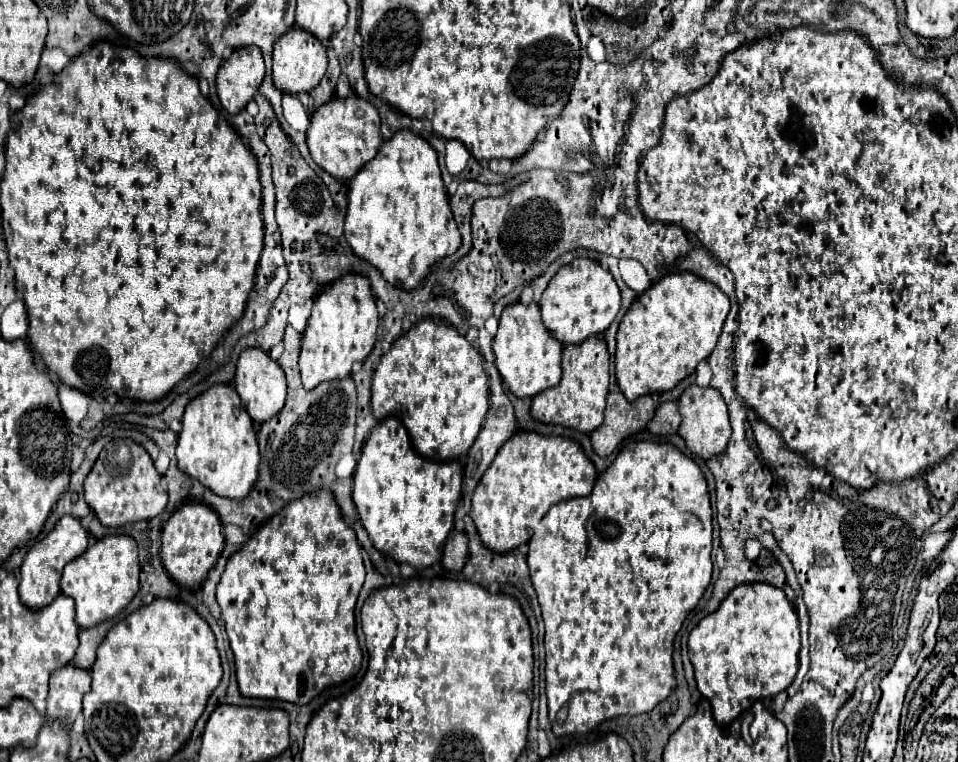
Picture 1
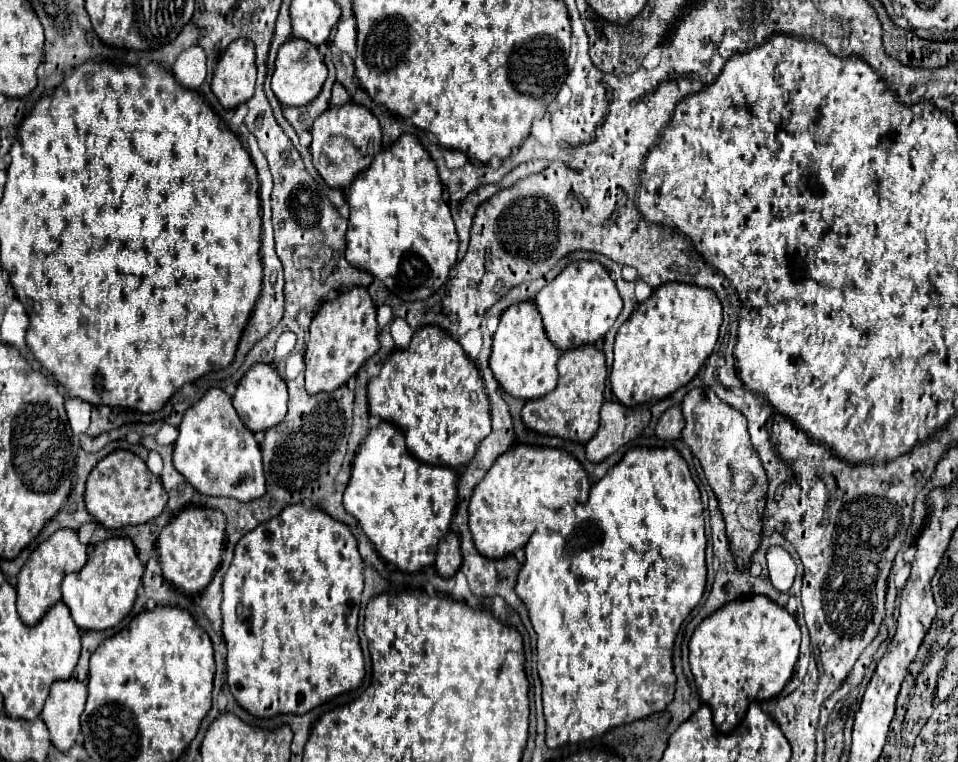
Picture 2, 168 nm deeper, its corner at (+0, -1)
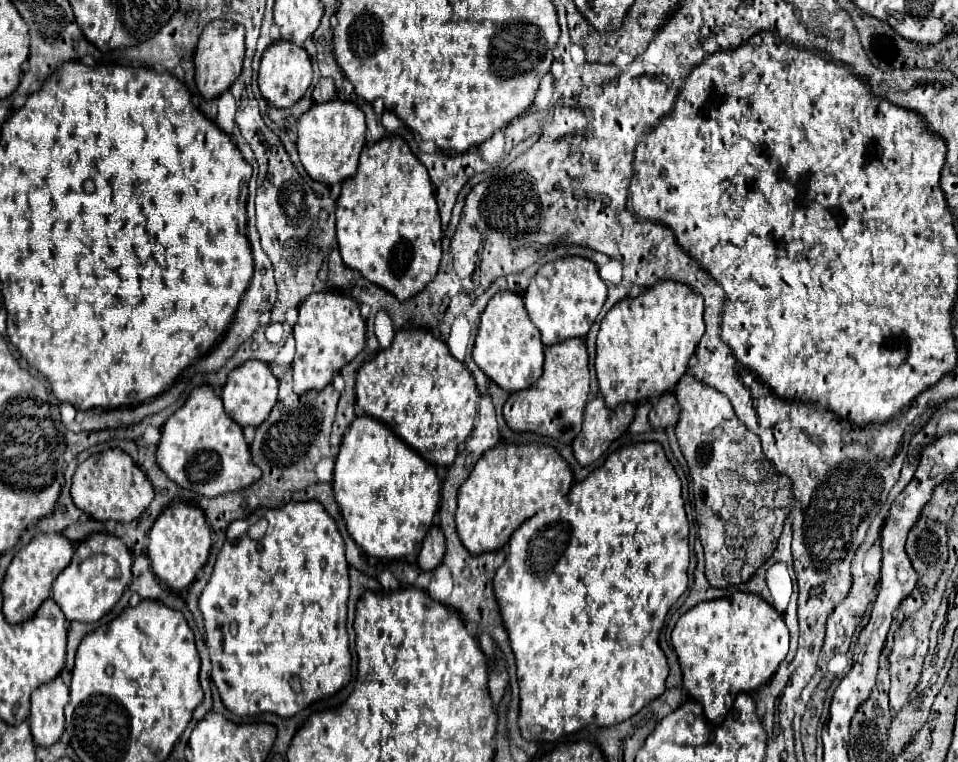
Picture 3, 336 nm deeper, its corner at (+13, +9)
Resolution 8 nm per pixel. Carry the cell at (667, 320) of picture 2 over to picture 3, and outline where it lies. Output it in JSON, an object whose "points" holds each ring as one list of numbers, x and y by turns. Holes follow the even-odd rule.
{"points":[[662,280,636,298,624,298,600,322,596,376,606,406,642,402,672,390,704,336,704,298,688,284]]}

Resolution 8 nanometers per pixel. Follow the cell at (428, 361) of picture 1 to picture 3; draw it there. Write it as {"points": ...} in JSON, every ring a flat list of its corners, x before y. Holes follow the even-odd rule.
{"points":[[426,328,398,330,390,348,380,350,356,376,356,404,384,422,412,450,434,466,450,466,476,420,478,388,442,338]]}

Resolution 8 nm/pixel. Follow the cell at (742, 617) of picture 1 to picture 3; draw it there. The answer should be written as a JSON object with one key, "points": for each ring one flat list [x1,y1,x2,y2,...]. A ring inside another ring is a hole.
{"points":[[746,594,740,602,736,602,734,598,718,598,700,602,678,618,672,630,672,646,678,654,678,662,684,674,684,688,696,702,702,704,704,716,708,720,714,720,714,726,720,726,722,718,726,718,730,706,734,704,734,698,740,692,752,692,766,684,776,672,778,664,786,658,788,628,782,620,782,614,756,594]]}

